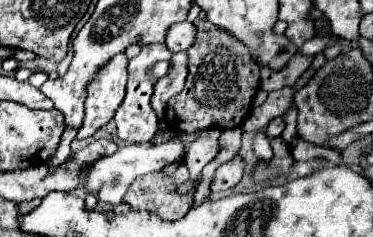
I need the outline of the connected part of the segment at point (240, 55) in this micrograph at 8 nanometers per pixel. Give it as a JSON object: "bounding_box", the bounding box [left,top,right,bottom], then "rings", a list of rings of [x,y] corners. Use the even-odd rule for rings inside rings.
{"bounding_box":[165,18,259,132],"rings":[[[197,18],[197,36],[189,54],[189,74],[183,92],[167,102],[165,120],[175,132],[197,132],[201,128],[235,128],[245,122],[251,112],[253,96],[259,90],[259,66],[251,60],[247,48],[209,20]]]}

